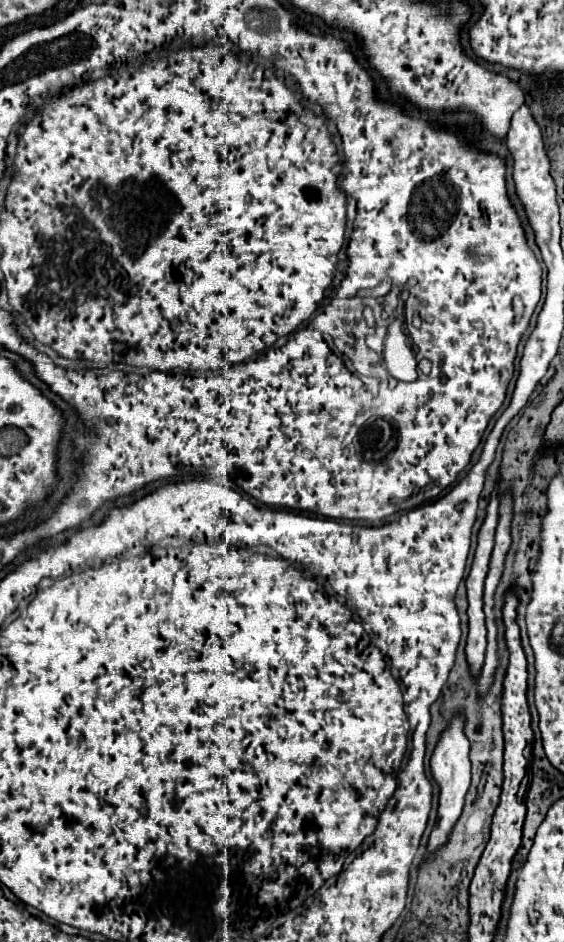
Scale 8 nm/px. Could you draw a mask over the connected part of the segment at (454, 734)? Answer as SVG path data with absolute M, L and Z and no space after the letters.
M456 716L448 730L442 734L434 754L432 754L432 760L430 760L430 768L432 768L432 776L434 780L438 782L440 786L440 806L438 806L438 822L430 834L430 840L428 840L428 856L430 854L436 854L446 842L448 842L448 836L452 832L452 828L456 826L460 814L462 814L462 808L464 808L464 798L466 798L466 792L470 788L470 760L468 760L468 752L470 752L470 744L462 732L462 716Z

